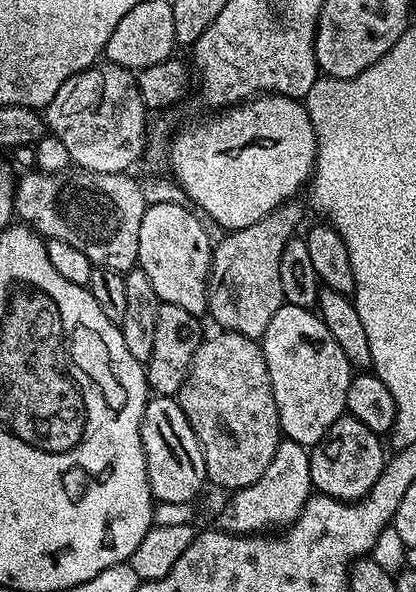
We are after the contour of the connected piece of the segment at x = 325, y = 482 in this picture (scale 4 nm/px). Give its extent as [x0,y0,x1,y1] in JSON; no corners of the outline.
[308,413,386,503]

